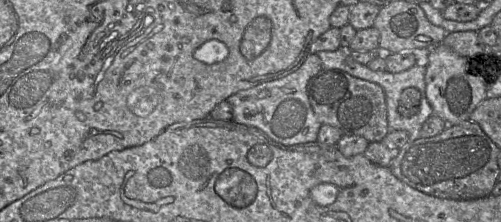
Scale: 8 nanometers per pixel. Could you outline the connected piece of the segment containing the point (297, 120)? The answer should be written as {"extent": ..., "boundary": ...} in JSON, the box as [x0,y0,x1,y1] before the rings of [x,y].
{"extent":[227,53,322,146],"boundary":[[[310,53],[292,73],[231,95],[227,101],[232,107],[232,121],[258,130],[271,140],[287,146],[317,142],[322,123],[310,105],[307,84],[321,70],[320,58]]]}

